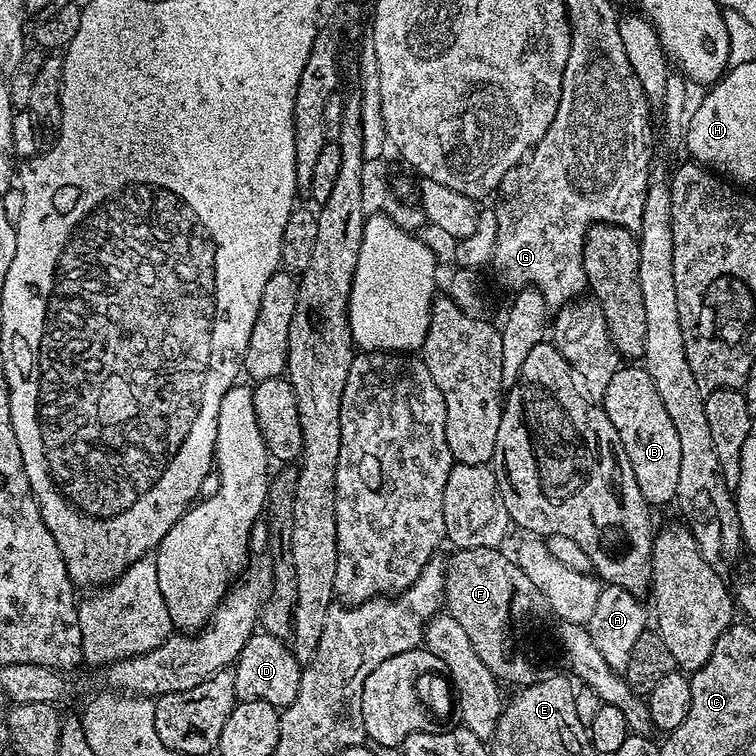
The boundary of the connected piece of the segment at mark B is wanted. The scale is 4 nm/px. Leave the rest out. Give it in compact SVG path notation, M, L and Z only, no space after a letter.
M642 366L620 367L614 378L610 378L602 407L610 422L614 422L614 430L618 430L626 458L630 458L634 470L634 482L638 482L644 501L650 506L671 505L678 490L682 446L674 431L674 422L670 422L670 414L666 414L666 406L662 406L662 398L658 398L658 390L654 390L650 374Z

